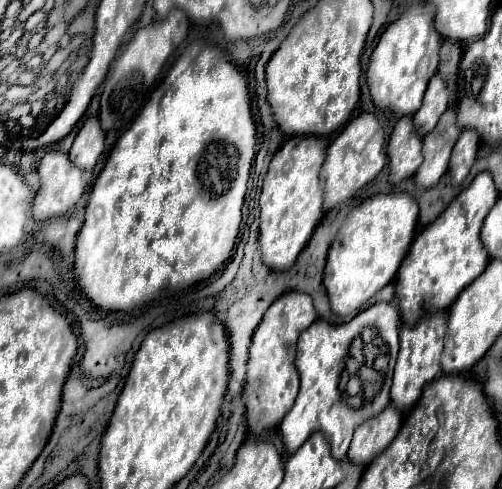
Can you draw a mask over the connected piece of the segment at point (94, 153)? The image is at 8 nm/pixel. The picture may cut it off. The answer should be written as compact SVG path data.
M88 118L70 148L70 160L82 170L92 170L104 152L104 138L98 118Z

